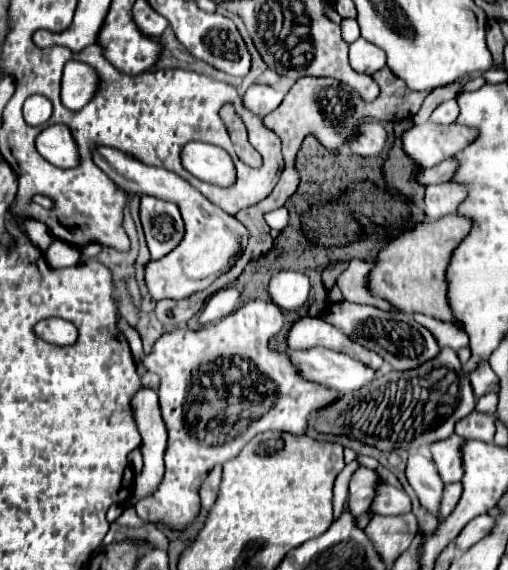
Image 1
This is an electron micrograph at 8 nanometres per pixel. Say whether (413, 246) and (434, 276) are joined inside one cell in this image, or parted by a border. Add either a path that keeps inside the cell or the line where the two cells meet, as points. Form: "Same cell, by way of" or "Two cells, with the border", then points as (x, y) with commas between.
Same cell, by way of (428, 260)

